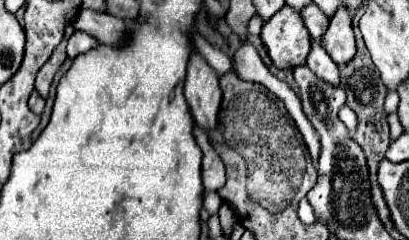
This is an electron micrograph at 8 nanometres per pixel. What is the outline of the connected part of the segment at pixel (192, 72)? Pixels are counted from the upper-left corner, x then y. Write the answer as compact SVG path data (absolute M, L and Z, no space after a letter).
M191 52L187 64L187 80L183 88L191 116L197 126L211 130L217 126L217 112L221 106L221 88L215 70L199 52Z

